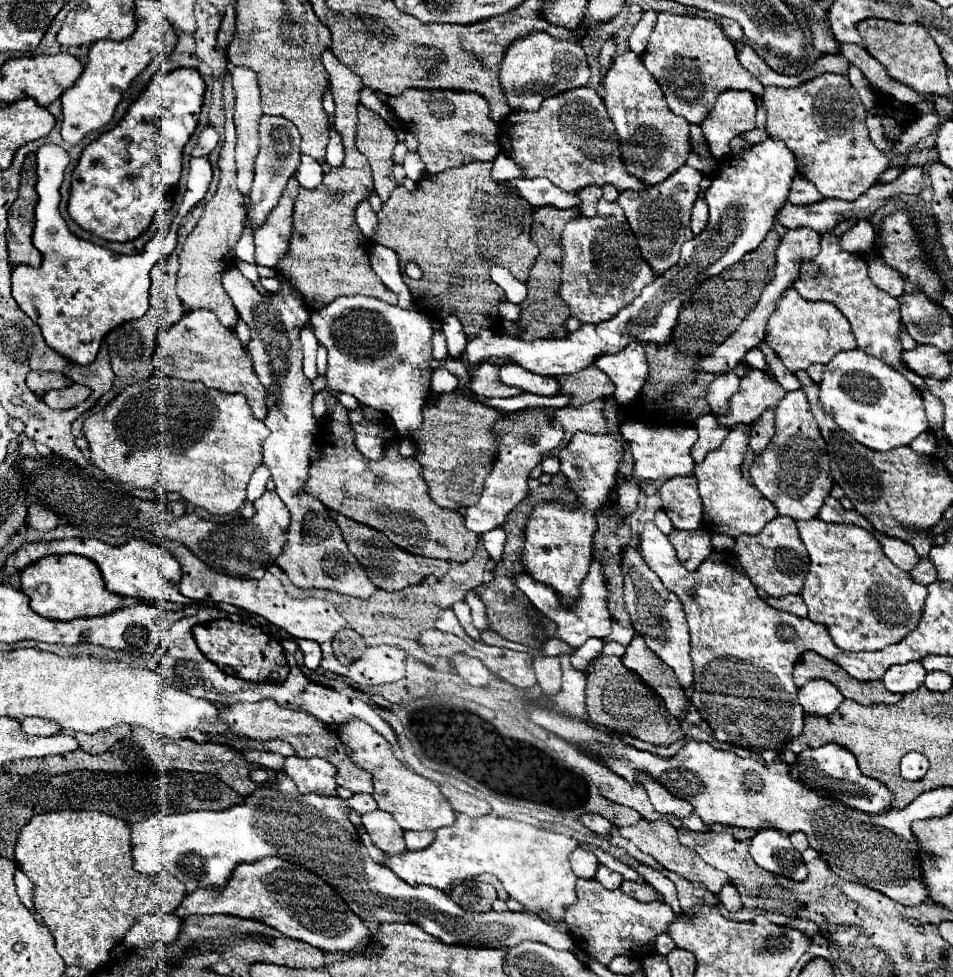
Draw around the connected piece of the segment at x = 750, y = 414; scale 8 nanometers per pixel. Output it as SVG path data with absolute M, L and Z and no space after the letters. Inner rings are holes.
M751 368L747 376L741 378L739 392L729 398L729 412L725 416L717 416L717 422L725 428L751 424L785 394L787 392L781 388L781 384L773 382L765 372Z

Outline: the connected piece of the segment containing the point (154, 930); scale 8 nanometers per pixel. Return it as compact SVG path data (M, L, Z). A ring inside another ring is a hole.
M175 914L167 916L139 916L135 926L125 934L125 946L129 948L147 948L153 942L171 944L179 936L181 918Z

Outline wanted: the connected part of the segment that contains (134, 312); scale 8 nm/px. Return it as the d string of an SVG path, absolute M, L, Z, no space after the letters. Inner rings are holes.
M43 144L37 150L37 206L35 206L35 230L33 230L33 244L43 254L43 262L39 268L31 266L15 266L13 268L13 298L19 308L41 328L41 334L49 348L59 352L61 356L69 358L75 364L89 364L95 360L103 336L113 330L115 326L141 318L149 308L149 278L143 264L133 262L131 256L115 254L103 246L91 244L73 236L59 214L59 188L63 182L63 172L69 164L69 154L55 144Z

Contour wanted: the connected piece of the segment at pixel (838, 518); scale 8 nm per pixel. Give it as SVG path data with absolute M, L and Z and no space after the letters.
M829 496L825 500L825 504L821 506L823 510L819 510L819 518L823 518L825 522L839 522L839 524L857 524L865 530L873 530L871 524L855 510L845 510L839 500L835 500L833 496Z

